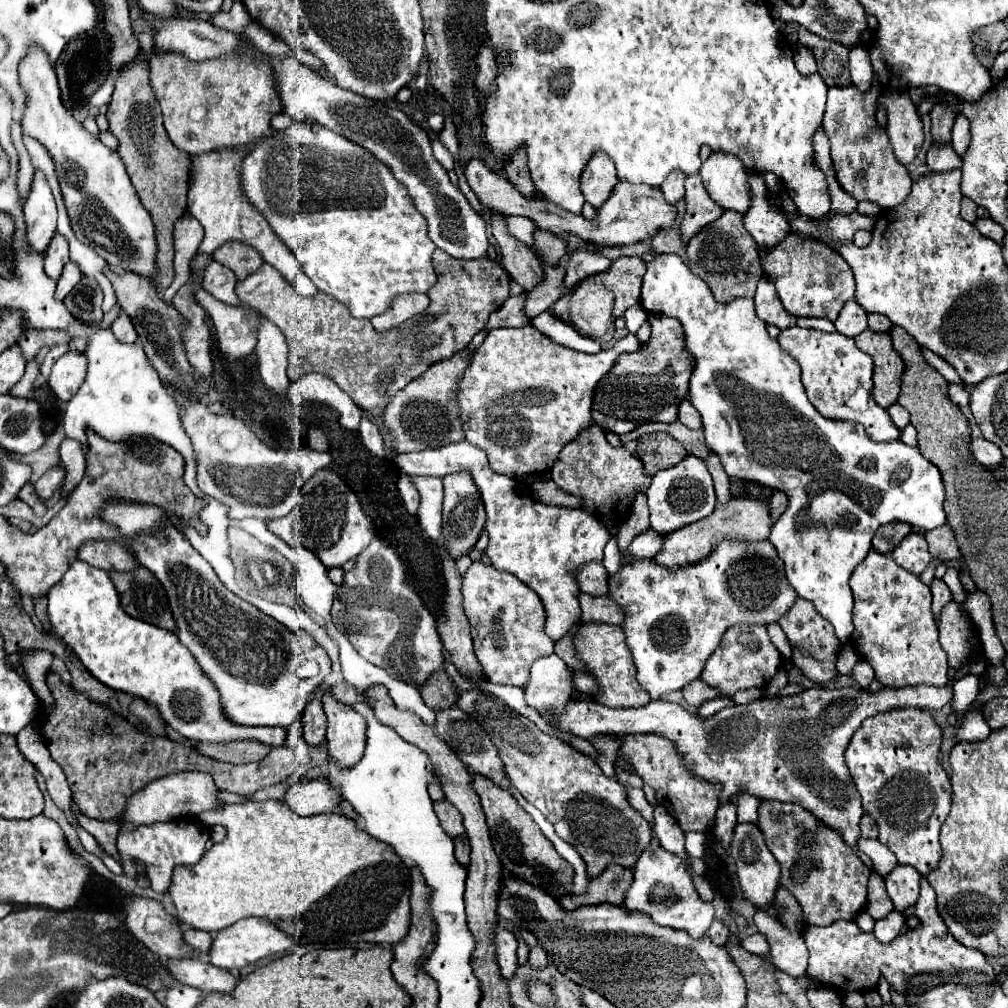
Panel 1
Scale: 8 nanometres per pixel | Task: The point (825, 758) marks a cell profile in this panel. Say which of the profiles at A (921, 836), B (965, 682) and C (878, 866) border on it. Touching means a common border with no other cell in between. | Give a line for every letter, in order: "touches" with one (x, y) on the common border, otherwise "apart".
A: touches (853, 734)
B: touches (953, 692)
C: touches (858, 846)

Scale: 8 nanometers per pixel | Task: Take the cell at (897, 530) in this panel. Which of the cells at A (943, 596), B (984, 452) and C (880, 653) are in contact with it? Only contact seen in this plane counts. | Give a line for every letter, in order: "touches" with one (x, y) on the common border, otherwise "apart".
A: apart
B: apart
C: touches (880, 551)

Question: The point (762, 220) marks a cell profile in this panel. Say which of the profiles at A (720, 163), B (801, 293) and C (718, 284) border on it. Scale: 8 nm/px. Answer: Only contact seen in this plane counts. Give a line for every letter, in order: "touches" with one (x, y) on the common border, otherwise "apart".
A: touches (750, 194)
B: touches (776, 243)
C: touches (749, 232)

